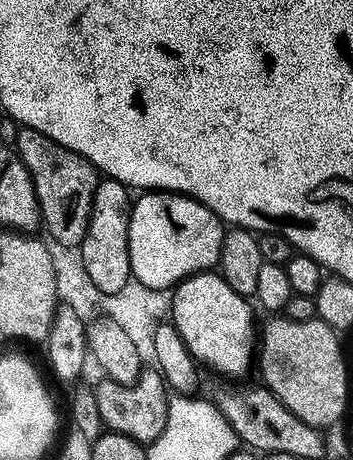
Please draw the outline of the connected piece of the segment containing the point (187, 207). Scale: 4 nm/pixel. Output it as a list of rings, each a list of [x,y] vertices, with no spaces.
[[[145,191],[129,211],[129,258],[132,278],[143,286],[172,290],[191,275],[212,270],[220,262],[227,232],[220,217],[193,197],[181,193]]]

